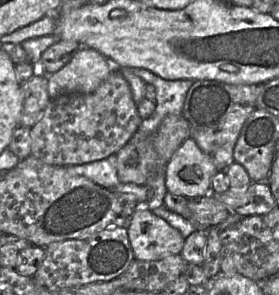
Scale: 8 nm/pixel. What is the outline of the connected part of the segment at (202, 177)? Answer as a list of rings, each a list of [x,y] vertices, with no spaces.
[[[189,137],[167,163],[165,185],[172,194],[188,199],[201,197],[212,190],[211,179],[218,171],[211,157]]]

